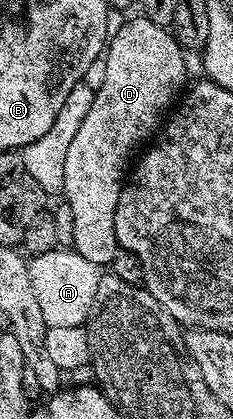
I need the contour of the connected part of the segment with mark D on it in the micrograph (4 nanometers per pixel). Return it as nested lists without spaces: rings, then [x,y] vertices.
[[[129,18],[114,39],[107,42],[102,56],[105,61],[104,72],[94,87],[96,96],[82,125],[78,125],[78,133],[74,133],[74,141],[70,141],[70,149],[66,153],[66,177],[62,195],[74,213],[72,247],[82,257],[86,257],[86,261],[101,265],[111,264],[118,250],[114,213],[118,209],[120,191],[126,182],[126,172],[137,154],[136,146],[144,142],[147,144],[159,132],[174,100],[185,90],[190,79],[184,63],[186,53],[176,42],[171,30],[154,25],[154,21],[146,18],[135,18]]]

